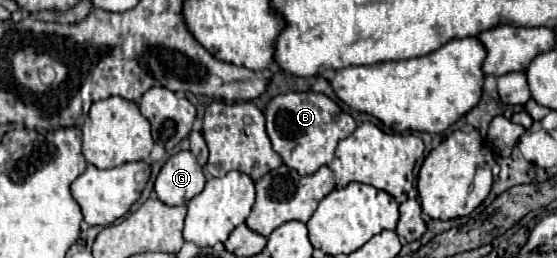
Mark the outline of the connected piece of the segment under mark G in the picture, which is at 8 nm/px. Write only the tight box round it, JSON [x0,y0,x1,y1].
[155,151,205,205]

